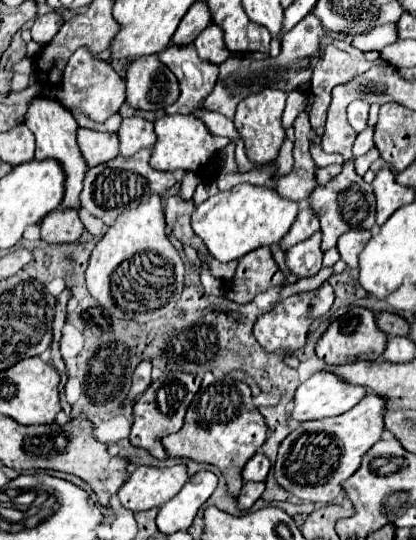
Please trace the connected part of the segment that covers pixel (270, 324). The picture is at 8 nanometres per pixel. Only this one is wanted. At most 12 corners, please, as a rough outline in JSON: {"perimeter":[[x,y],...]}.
{"perimeter":[[329,283],[297,293],[259,317],[267,351],[305,345],[313,319],[333,305]]}

